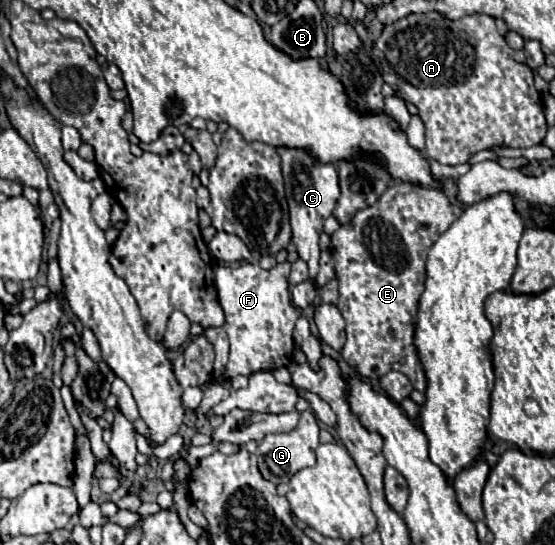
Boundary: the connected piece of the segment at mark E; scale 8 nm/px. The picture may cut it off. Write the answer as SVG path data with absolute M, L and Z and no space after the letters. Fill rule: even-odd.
M395 180L381 198L363 210L359 210L351 222L343 224L331 236L331 256L335 260L335 274L339 280L339 302L347 326L345 326L345 346L341 356L349 366L357 370L359 376L369 380L379 380L385 372L399 370L409 376L415 390L425 392L425 368L421 368L421 358L413 344L413 328L417 326L417 300L423 292L425 282L425 256L429 248L437 242L441 232L449 230L449 224L461 216L461 208L451 204L439 188L423 188L417 184Z

